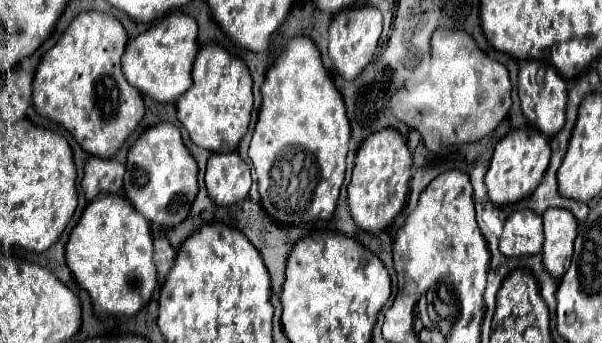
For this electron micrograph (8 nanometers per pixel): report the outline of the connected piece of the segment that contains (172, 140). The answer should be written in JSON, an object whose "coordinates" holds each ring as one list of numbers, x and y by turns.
{"coordinates":[[156,124,140,134,128,150,124,192,130,204,152,224,174,228,186,216,198,192,198,166,174,124]]}

